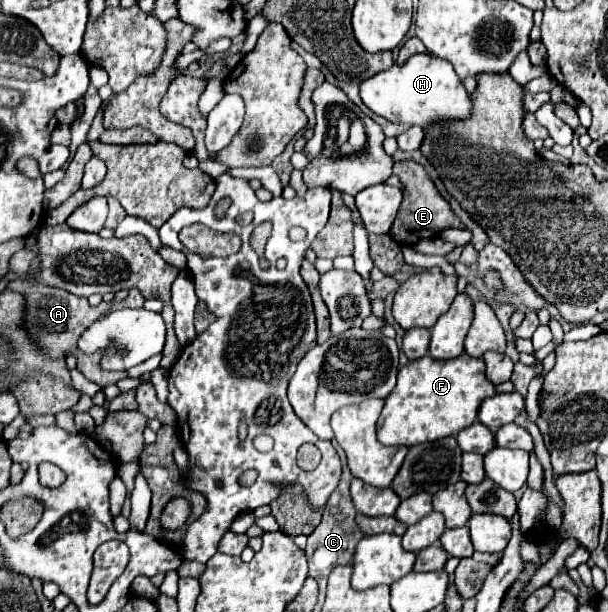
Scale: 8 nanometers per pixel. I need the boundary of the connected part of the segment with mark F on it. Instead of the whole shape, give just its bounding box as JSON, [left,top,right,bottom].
[378,354,496,446]

